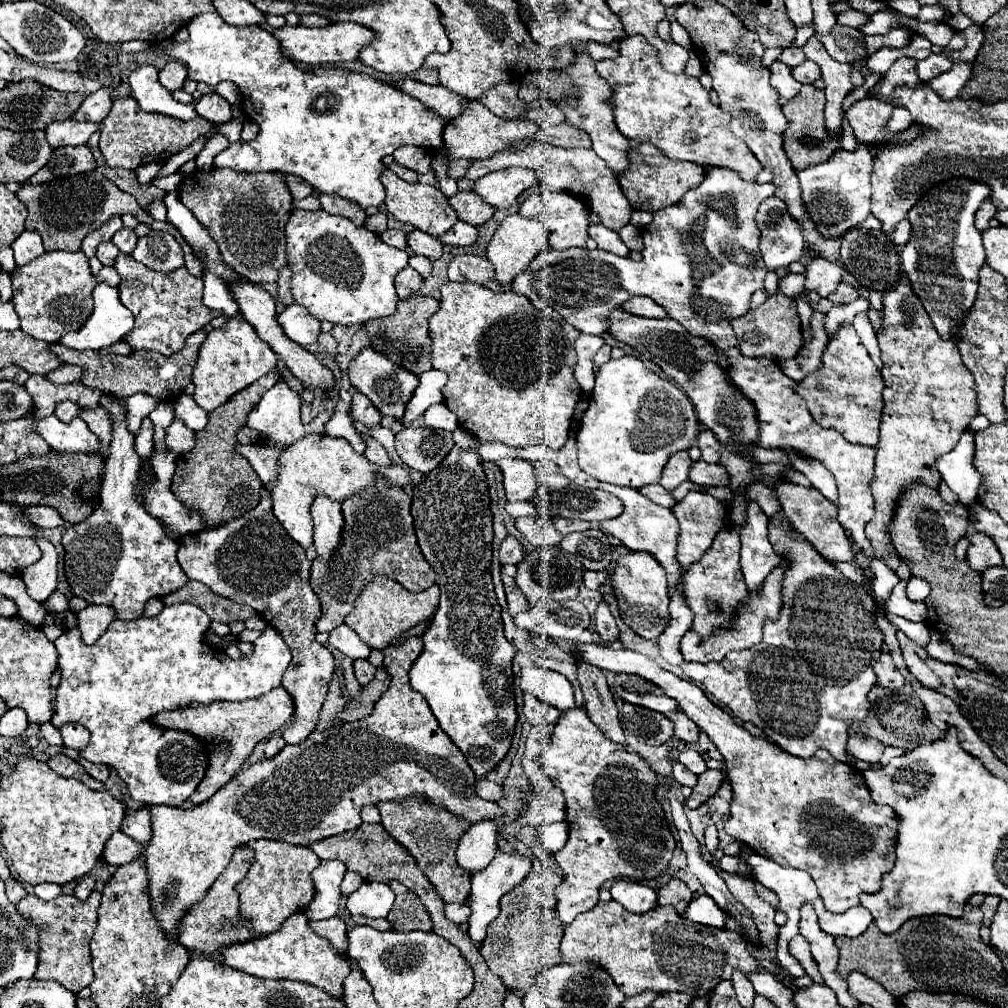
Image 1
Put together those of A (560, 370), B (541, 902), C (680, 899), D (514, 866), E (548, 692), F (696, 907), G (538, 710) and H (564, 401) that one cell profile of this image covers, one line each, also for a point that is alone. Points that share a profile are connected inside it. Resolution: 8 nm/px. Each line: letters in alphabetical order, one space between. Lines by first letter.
A H
B
C
D
E
F
G

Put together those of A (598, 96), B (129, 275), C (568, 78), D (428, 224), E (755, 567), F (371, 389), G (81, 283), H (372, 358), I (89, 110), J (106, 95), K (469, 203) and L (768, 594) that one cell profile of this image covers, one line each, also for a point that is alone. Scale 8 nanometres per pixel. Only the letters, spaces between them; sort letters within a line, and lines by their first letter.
A C
B
D
E
F H
G
I J
K
L

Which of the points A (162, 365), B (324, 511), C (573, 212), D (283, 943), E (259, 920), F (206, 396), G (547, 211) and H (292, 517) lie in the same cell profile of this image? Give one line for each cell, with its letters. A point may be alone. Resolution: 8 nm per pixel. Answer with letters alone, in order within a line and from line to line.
A
B
C G
D
E
F
H

